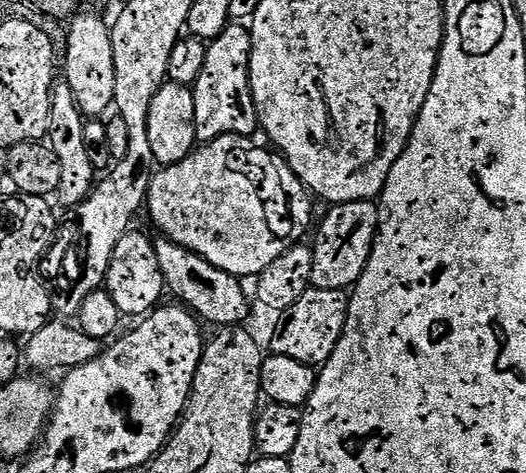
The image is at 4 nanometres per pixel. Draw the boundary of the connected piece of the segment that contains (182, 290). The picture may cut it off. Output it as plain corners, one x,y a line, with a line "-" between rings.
165,235
154,241
154,250
160,263
162,278
166,281
166,289
174,292
185,308
197,314
203,322
211,321
214,327
238,327
245,322
242,320
245,319
250,305
246,302
246,293
242,290
243,282
239,278
225,273
220,267
205,261
200,254
177,245

